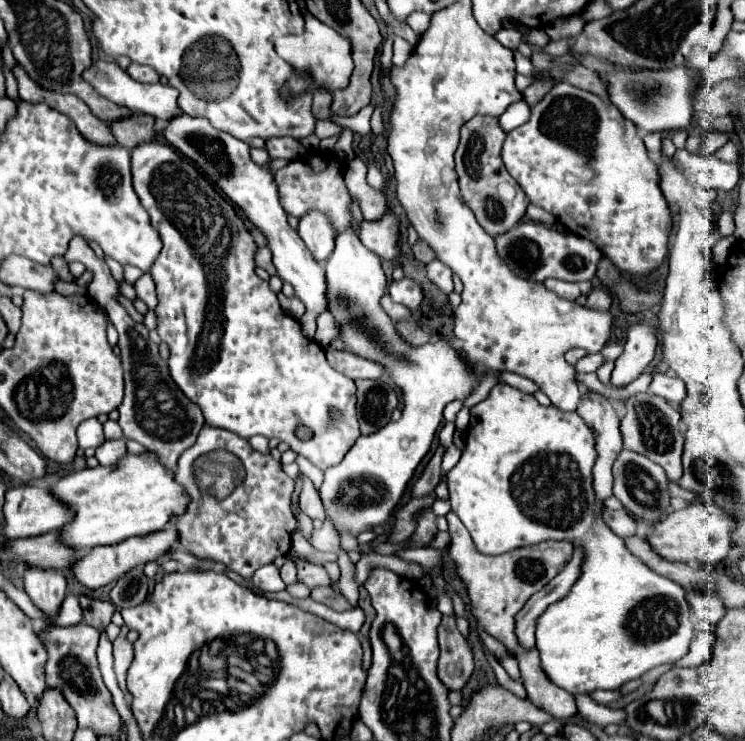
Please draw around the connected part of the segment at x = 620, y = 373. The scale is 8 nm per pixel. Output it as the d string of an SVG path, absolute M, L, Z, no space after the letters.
M643 324L631 326L627 332L623 354L615 360L611 384L615 388L625 388L635 378L639 378L653 360L655 348L657 348L657 336L651 326L643 326Z

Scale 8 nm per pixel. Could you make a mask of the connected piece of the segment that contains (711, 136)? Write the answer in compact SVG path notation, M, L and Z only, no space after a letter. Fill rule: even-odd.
M707 130L705 136L703 136L703 148L699 154L703 156L713 156L717 152L717 148L721 148L725 142L729 140L727 132L713 132L713 130Z

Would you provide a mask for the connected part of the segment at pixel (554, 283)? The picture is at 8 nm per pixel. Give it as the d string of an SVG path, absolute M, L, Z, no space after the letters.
M549 278L543 284L547 284L549 290L553 290L555 294L559 294L561 298L567 298L567 300L577 300L579 296L589 294L589 290L591 290L591 282L563 282L563 280Z

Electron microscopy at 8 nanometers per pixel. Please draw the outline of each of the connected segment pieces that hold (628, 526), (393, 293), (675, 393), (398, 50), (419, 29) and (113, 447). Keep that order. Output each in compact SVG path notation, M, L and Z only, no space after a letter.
M605 510L605 522L607 522L607 526L617 534L617 536L621 536L621 538L629 538L629 536L633 536L635 534L635 530L637 530L637 522L635 522L635 518L631 516L631 514L627 514L627 510Z
M403 278L399 282L391 282L389 286L389 296L393 302L405 304L407 308L411 308L413 312L419 308L421 300L423 300L423 290L419 288L419 284L411 278Z
M655 374L653 382L649 384L649 392L667 398L669 402L679 404L685 398L685 384L677 376L667 376L667 374Z
M397 36L397 38L393 40L393 66L403 66L405 60L409 58L411 50L413 50L413 46L409 46L403 38Z
M414 12L411 14L411 18L409 18L409 26L411 26L411 30L415 32L415 34L423 34L427 28L429 28L431 20L431 15L421 13L421 12Z
M125 438L105 440L105 442L95 450L95 458L97 458L99 464L103 464L103 466L115 466L123 456L127 456Z

